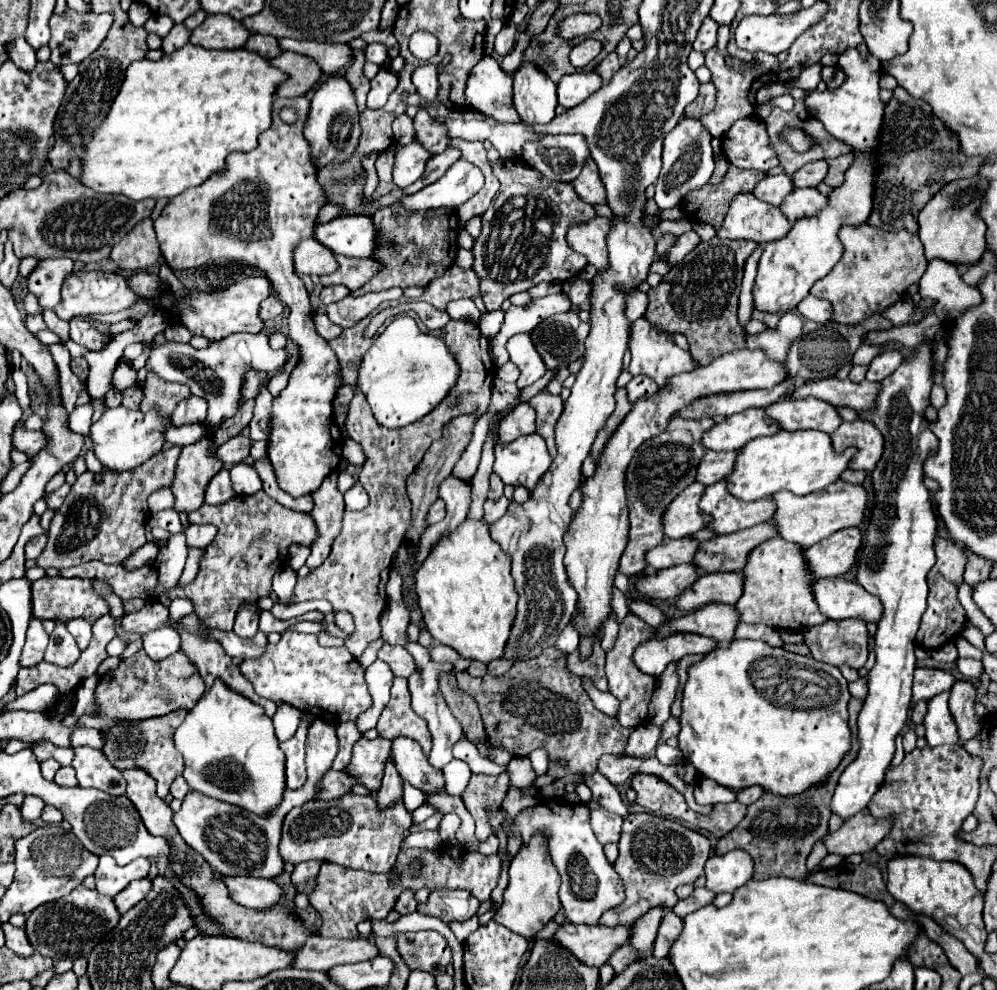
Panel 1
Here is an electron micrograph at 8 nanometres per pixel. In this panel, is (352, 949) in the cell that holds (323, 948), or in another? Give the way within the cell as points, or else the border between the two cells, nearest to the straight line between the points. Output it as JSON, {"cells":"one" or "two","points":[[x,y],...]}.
{"cells":"one","points":[[327,944]]}

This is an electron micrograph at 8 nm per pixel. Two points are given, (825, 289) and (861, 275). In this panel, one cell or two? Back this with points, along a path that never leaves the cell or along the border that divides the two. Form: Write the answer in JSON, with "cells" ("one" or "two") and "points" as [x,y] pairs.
{"cells":"one","points":[[843,286]]}

